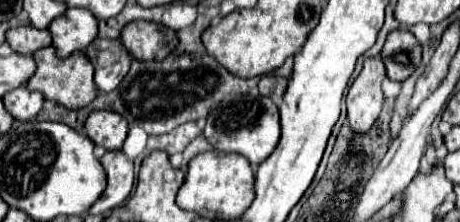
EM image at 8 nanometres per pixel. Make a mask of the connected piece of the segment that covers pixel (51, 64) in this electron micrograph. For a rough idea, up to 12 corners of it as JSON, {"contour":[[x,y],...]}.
{"contour":[[34,53],[26,83],[68,109],[98,95],[94,67],[84,53]]}

